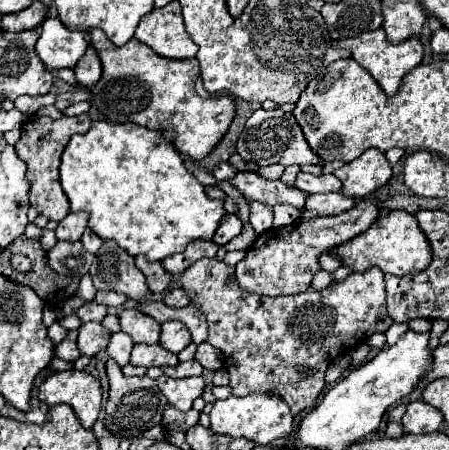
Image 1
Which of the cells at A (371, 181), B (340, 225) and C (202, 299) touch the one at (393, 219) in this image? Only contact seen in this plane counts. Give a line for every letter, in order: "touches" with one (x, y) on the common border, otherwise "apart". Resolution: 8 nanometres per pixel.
A: apart
B: touches (356, 235)
C: touches (367, 269)

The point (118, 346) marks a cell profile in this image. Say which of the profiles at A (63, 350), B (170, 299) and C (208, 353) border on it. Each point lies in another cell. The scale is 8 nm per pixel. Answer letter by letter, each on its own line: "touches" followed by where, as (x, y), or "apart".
A: apart
B: apart
C: apart

